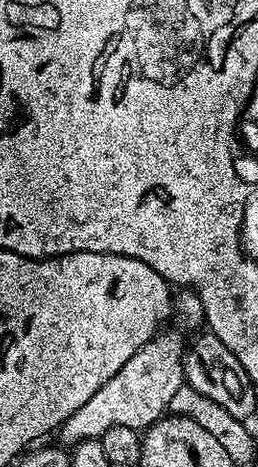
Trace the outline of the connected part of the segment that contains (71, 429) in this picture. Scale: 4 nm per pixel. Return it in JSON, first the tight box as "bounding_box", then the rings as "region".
{"bounding_box":[58,330,185,446],"region":[[[161,330],[142,350],[102,386],[94,394],[94,398],[88,399],[79,410],[74,410],[70,418],[61,424],[58,429],[59,443],[64,446],[75,446],[84,440],[99,440],[106,430],[114,426],[130,426],[137,430],[143,430],[156,423],[161,416],[168,412],[170,398],[178,394],[178,390],[185,387],[184,375],[184,340],[176,332]]]}

